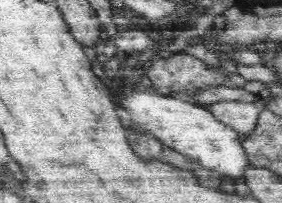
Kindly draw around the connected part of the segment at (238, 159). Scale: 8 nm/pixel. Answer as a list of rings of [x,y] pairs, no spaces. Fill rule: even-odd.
[[[155,90],[138,91],[124,97],[126,99],[121,101],[120,111],[123,115],[131,114],[131,120],[139,129],[154,133],[168,147],[173,147],[204,167],[215,170],[218,175],[242,179],[246,170],[252,166],[240,133],[218,121],[205,105],[192,104],[168,94],[158,94]]]

